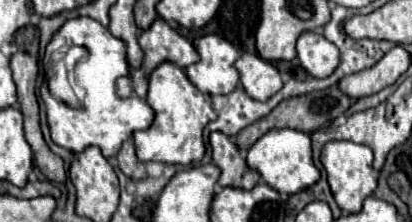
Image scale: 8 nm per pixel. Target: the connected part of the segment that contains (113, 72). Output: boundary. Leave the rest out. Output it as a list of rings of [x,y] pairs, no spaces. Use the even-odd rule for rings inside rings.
[[[75,17],[67,19],[61,29],[51,37],[45,55],[51,55],[51,51],[59,51],[59,47],[71,47],[81,45],[87,47],[87,59],[75,67],[75,79],[81,87],[87,89],[85,105],[79,109],[67,107],[63,101],[49,95],[47,85],[41,85],[41,99],[47,109],[47,121],[51,129],[51,139],[69,149],[69,151],[83,151],[89,145],[95,145],[101,149],[105,157],[117,155],[121,143],[133,135],[133,131],[147,129],[153,123],[153,109],[147,105],[147,101],[139,99],[137,95],[129,95],[127,99],[117,95],[117,79],[129,75],[129,65],[125,57],[125,43],[109,33],[107,27],[103,27],[99,21],[91,17]]]

